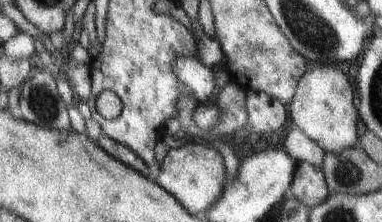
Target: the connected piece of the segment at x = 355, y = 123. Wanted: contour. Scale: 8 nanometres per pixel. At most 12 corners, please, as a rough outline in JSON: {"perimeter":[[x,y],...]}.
{"perimeter":[[312,63],[293,126],[327,153],[361,145],[360,109],[340,64]]}

